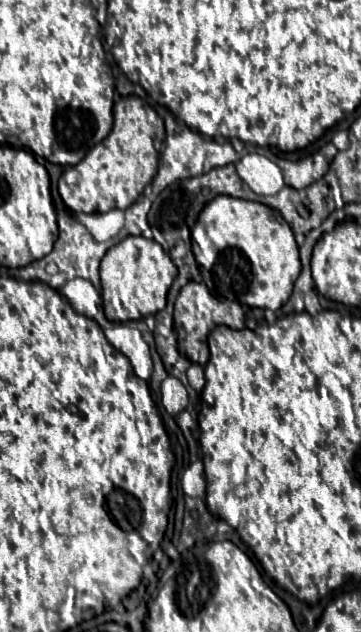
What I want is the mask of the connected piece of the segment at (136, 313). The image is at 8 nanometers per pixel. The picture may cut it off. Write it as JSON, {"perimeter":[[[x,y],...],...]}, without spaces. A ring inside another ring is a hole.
{"perimeter":[[[126,236],[112,246],[100,262],[102,278],[102,308],[112,322],[132,322],[156,314],[166,306],[166,294],[178,274],[172,258],[156,240],[144,236]]]}

